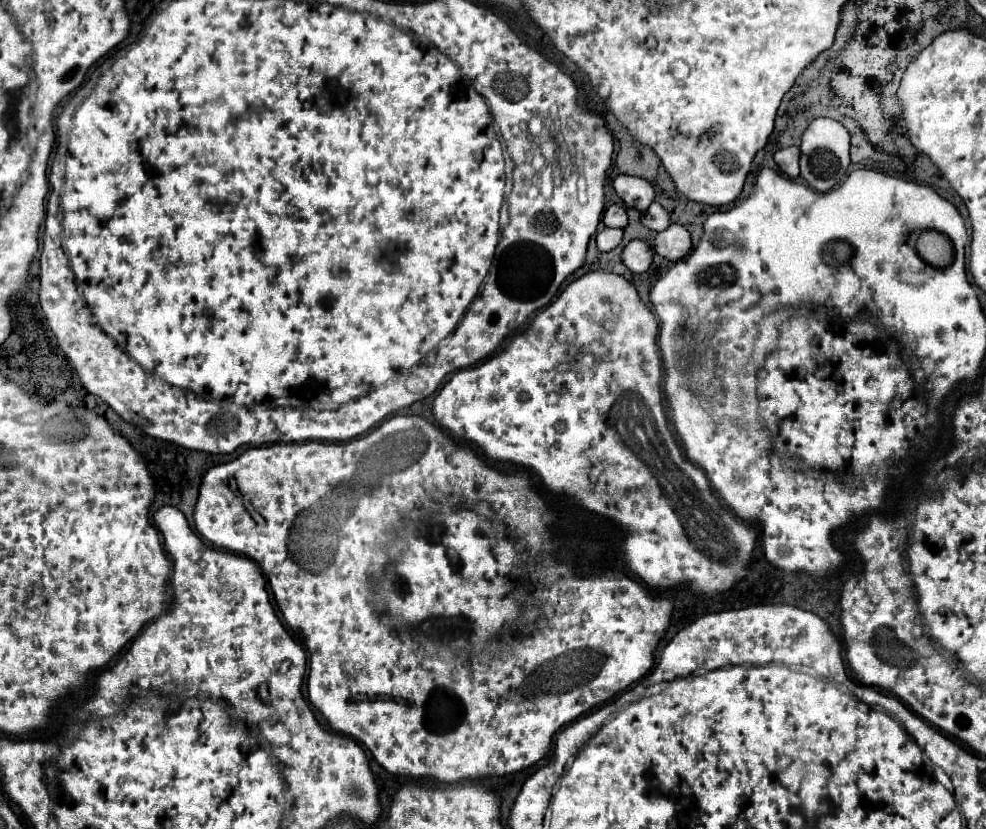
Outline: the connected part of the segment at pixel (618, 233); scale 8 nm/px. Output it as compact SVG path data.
M605 227L601 233L597 233L597 247L599 251L611 251L621 243L621 239L623 239L623 229Z

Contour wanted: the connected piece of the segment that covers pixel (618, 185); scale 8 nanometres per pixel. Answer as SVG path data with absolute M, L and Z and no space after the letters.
M617 175L613 181L613 187L621 197L621 201L627 207L633 207L637 211L645 211L655 199L655 187L643 177Z

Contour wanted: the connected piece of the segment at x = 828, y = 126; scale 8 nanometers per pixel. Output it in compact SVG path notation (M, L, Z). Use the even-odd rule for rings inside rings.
M827 117L813 119L807 131L803 133L803 141L801 141L801 177L807 181L807 185L821 193L829 191L843 179L849 163L851 161L849 161L847 129L835 119L827 119Z

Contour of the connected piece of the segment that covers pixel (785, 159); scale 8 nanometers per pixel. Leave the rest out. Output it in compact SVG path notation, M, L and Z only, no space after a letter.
M787 147L775 153L775 163L791 179L799 175L799 147Z

